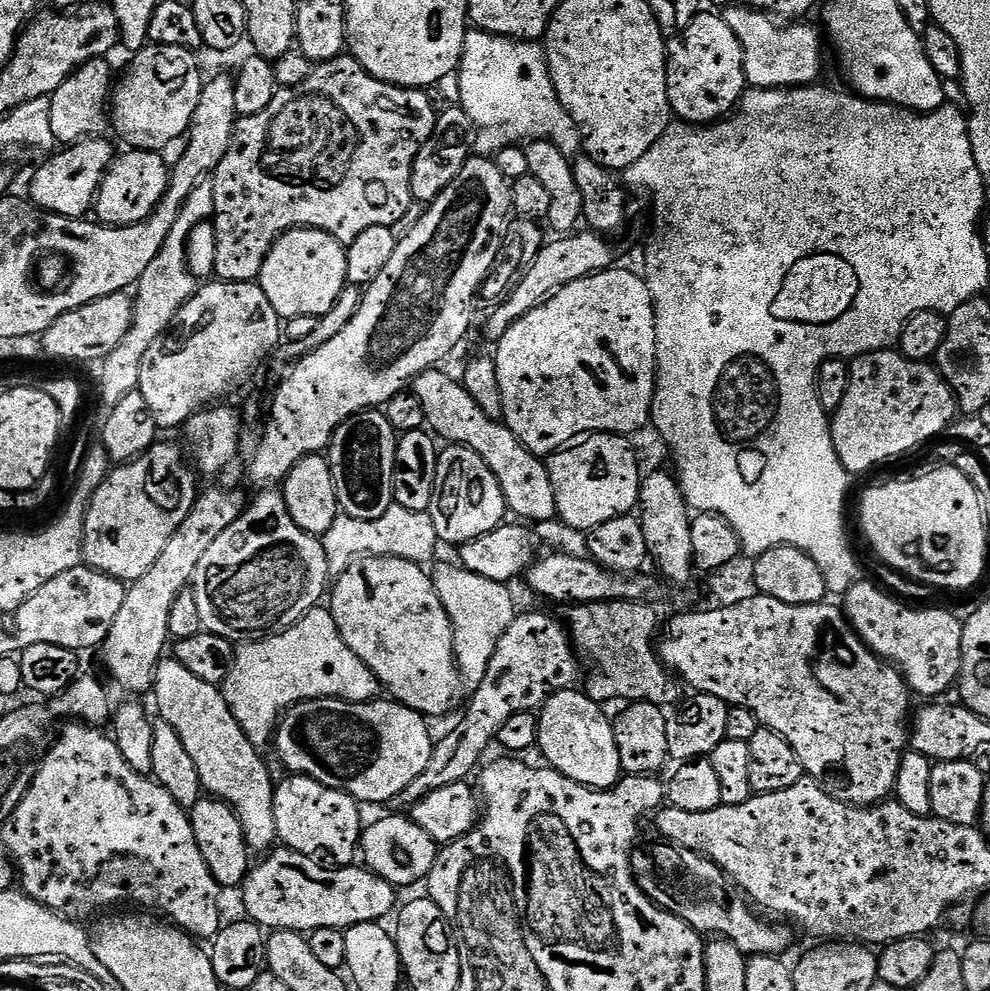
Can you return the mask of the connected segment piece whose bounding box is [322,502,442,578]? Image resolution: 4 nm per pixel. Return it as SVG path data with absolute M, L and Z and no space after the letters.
M395 502L390 506L390 510L386 510L386 514L382 514L382 518L367 520L350 518L343 514L337 516L334 526L324 533L322 543L326 550L328 571L336 578L361 556L393 556L428 566L428 563L431 565L437 559L436 547L441 547L442 544L431 511L406 510L406 506Z

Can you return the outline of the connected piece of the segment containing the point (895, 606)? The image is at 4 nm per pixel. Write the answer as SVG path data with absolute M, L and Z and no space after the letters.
M858 580L843 599L845 616L857 637L875 655L897 667L901 676L907 682L909 691L926 698L934 700L948 691L959 681L962 658L962 634L964 633L963 621L956 618L946 610L912 610L890 598L878 590L872 583Z

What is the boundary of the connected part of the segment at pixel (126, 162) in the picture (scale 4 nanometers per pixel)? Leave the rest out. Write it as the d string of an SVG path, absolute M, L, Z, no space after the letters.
M128 150L124 153L125 156L117 155L113 159L96 192L95 219L109 228L125 228L142 222L156 211L168 189L170 167L162 160L159 152Z

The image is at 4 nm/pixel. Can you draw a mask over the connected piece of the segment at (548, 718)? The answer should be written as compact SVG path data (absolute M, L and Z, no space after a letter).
M569 690L552 696L539 709L540 739L538 752L545 756L547 767L560 772L566 778L570 778L575 784L581 784L584 788L593 790L611 790L621 783L622 773L620 759L618 758L618 742L616 741L616 729L613 721L608 721L605 709L588 697L587 691Z

